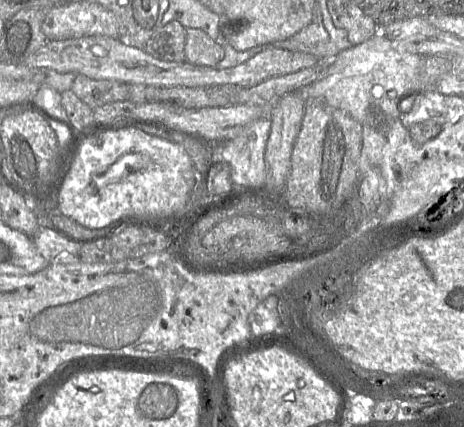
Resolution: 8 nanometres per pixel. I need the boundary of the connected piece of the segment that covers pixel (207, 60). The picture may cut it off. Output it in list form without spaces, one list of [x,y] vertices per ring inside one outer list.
[[[186,28],[186,61],[201,66],[215,67],[224,58],[223,46],[200,29]]]

